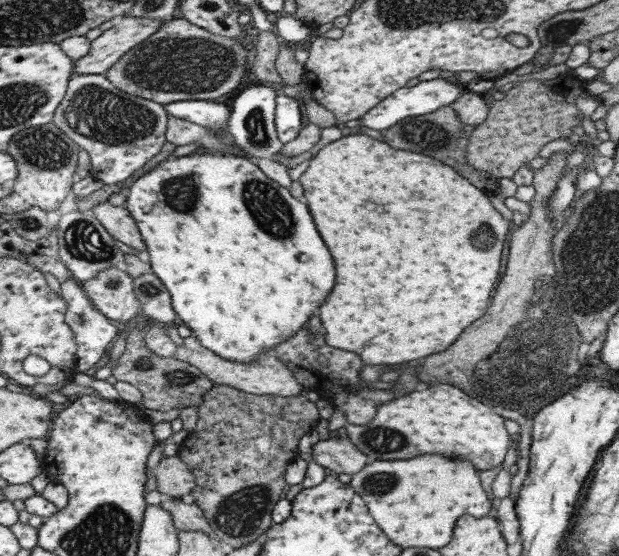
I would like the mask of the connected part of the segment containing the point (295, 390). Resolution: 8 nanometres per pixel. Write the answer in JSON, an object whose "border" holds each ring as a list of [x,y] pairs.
{"border":[[[193,335],[183,338],[182,344],[177,345],[173,352],[175,360],[187,362],[190,366],[197,368],[210,382],[215,385],[231,386],[242,392],[249,392],[255,395],[295,396],[303,393],[303,387],[294,380],[293,374],[278,360],[271,351],[261,352],[255,357],[256,360],[250,364],[228,362],[216,356],[207,348],[199,344],[199,340]]]}

